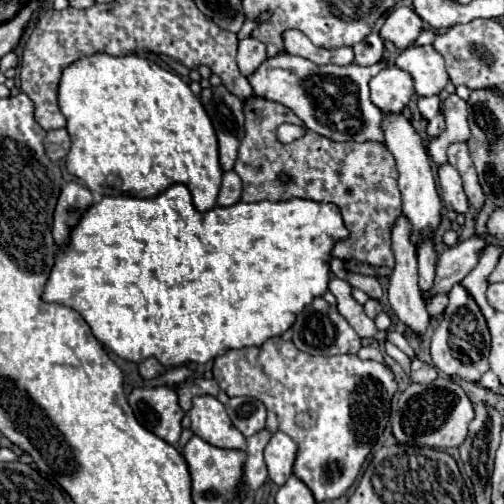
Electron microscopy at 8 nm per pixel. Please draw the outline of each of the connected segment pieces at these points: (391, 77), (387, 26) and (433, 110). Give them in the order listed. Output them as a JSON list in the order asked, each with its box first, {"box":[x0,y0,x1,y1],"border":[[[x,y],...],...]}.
[{"box":[370,66,412,112],"border":[[[398,66],[384,68],[370,80],[370,98],[384,112],[404,110],[412,96],[412,76]]]},{"box":[380,6,424,48],"border":[[[398,6],[388,14],[380,30],[380,36],[384,40],[394,42],[396,48],[408,48],[422,32],[422,24],[424,24],[422,18],[412,8]]]},{"box":[418,94,440,120],"border":[[[436,94],[432,98],[418,98],[418,110],[426,120],[430,120],[440,110],[440,98]]]}]

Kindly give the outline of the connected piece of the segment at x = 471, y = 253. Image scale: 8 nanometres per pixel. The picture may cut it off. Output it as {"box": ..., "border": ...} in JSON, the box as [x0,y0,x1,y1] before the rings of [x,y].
{"box":[422,238,486,300],"border":[[[470,238],[470,240],[462,240],[456,246],[444,250],[436,264],[434,286],[430,290],[422,292],[422,298],[426,300],[428,296],[434,298],[436,294],[448,294],[452,290],[452,286],[462,282],[462,278],[476,266],[478,252],[484,246],[486,246],[486,240]]]}

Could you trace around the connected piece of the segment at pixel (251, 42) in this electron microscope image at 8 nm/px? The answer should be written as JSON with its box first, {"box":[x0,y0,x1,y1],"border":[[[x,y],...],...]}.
{"box":[238,36,266,76],"border":[[[246,36],[238,40],[238,68],[244,76],[254,72],[266,60],[266,46],[254,36]]]}

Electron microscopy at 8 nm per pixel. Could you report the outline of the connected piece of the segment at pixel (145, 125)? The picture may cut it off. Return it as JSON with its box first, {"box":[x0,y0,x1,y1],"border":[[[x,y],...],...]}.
{"box":[58,54,222,212],"border":[[[136,54],[84,56],[64,68],[58,84],[58,106],[68,122],[66,130],[72,138],[66,168],[72,176],[84,180],[88,190],[102,196],[154,198],[172,184],[184,184],[200,212],[216,206],[222,180],[216,134],[200,100],[178,74]]]}

